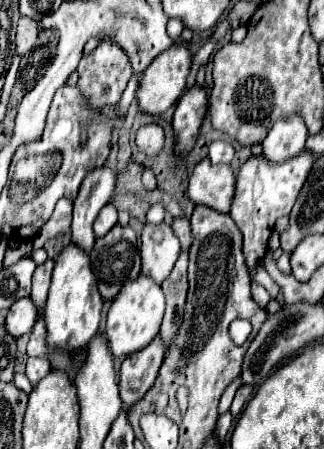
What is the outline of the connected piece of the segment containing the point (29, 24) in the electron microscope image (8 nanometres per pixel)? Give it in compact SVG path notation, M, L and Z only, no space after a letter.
M20 17L18 31L16 31L16 53L24 55L36 45L38 37L38 23L30 17Z

